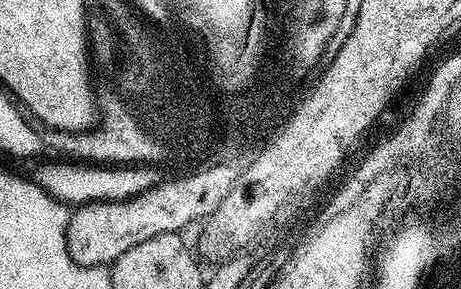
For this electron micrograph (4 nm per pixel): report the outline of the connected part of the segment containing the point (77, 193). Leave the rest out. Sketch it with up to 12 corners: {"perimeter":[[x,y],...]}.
{"perimeter":[[42,163],[30,179],[67,205],[123,201],[154,165]]}

